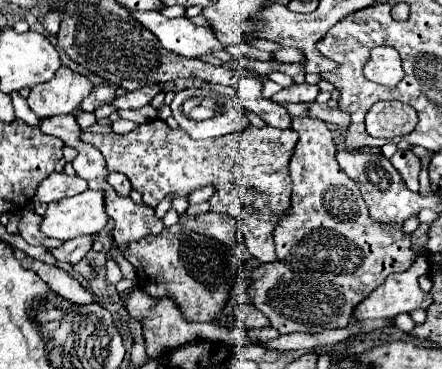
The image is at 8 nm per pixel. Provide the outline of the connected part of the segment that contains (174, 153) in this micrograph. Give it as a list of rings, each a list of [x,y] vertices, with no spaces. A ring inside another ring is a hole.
[[[156,118],[140,124],[128,134],[92,134],[86,130],[80,134],[80,140],[96,146],[104,156],[106,170],[122,172],[150,206],[156,206],[170,192],[176,196],[188,196],[198,186],[216,186],[218,192],[210,200],[212,212],[230,214],[238,220],[240,230],[254,228],[254,234],[246,234],[246,230],[242,234],[248,252],[260,262],[274,262],[276,252],[272,232],[276,228],[276,218],[280,218],[290,204],[292,180],[288,174],[288,162],[298,142],[298,134],[292,128],[248,126],[242,132],[210,138],[208,142],[178,142],[174,140],[178,136],[188,134],[180,128],[172,130],[164,120]],[[250,208],[254,208],[256,214],[250,214]]]

